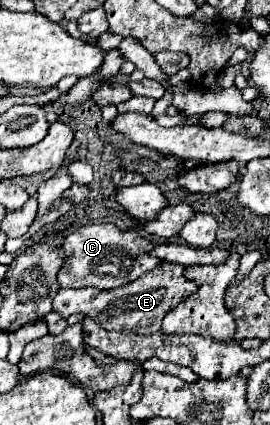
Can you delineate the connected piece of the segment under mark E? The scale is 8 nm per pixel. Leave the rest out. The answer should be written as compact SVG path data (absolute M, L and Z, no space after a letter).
M160 262L160 266L142 274L142 278L138 278L122 288L60 290L54 298L54 312L64 314L64 318L68 318L74 312L84 312L92 320L96 320L104 330L130 330L134 334L154 334L160 330L162 318L178 302L188 298L194 290L196 290L196 286L192 282L186 282L186 278L184 278L184 266L178 266L174 262Z

